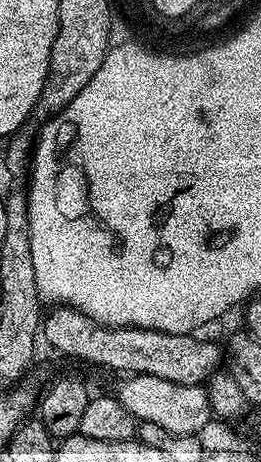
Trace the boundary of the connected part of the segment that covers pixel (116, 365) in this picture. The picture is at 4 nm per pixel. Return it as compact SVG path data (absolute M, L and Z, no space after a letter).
M55 306L51 313L46 313L41 324L41 336L48 340L59 352L67 356L76 356L79 360L88 360L99 368L108 368L111 372L134 374L136 376L156 376L165 378L169 382L177 382L181 386L190 384L202 385L204 381L220 371L225 360L225 352L211 340L198 340L198 335L178 336L149 330L148 328L105 328L101 324L94 324L85 314L75 308Z

